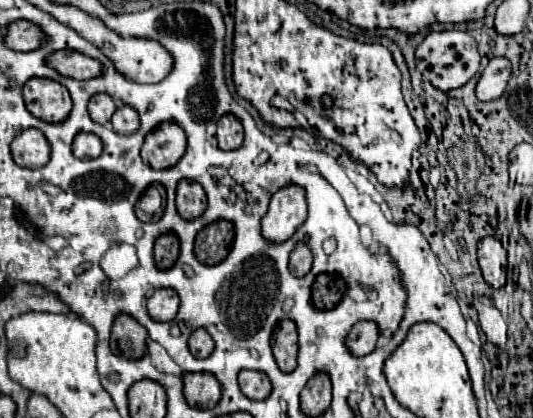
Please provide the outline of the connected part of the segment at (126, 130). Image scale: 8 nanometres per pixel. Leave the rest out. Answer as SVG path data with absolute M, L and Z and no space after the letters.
M122 105L122 107L116 109L116 113L114 113L110 123L112 123L112 129L116 133L130 135L130 133L134 133L140 127L140 117L138 117L138 113L132 107Z

